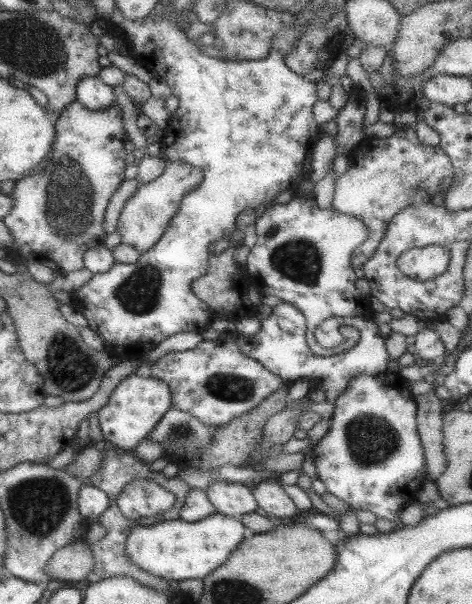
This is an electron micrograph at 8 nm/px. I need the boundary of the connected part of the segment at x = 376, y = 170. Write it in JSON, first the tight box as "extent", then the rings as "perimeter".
{"extent":[331,128,454,268],"perimeter":[[[413,128],[398,130],[384,140],[368,136],[366,144],[360,141],[348,154],[348,169],[335,179],[331,208],[339,214],[356,218],[366,225],[366,240],[352,251],[351,266],[361,268],[371,255],[382,237],[388,222],[398,214],[406,203],[410,203],[412,193],[418,187],[426,191],[426,197],[432,200],[436,193],[446,193],[452,185],[454,168],[450,158],[438,146],[428,146],[418,141]]]}

